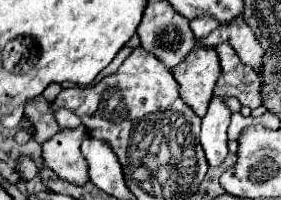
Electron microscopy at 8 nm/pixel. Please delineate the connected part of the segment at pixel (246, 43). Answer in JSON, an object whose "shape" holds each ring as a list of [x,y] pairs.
{"shape":[[[236,22],[232,26],[218,26],[208,38],[204,38],[204,42],[200,42],[202,46],[218,46],[222,40],[228,40],[238,56],[252,64],[252,68],[258,72],[260,70],[260,58],[264,56],[262,46],[258,44],[256,36],[252,34],[252,30],[244,24],[244,22]]]}

